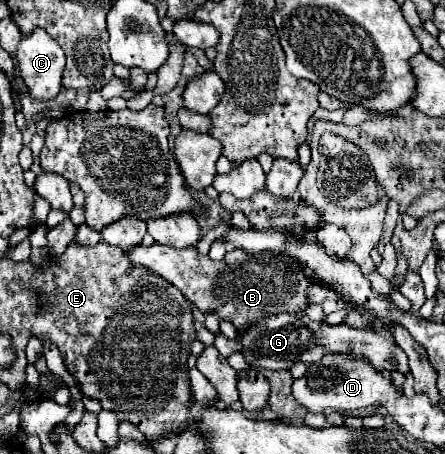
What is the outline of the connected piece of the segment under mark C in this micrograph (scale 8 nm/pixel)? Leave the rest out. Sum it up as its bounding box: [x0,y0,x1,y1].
[16,28,66,100]

